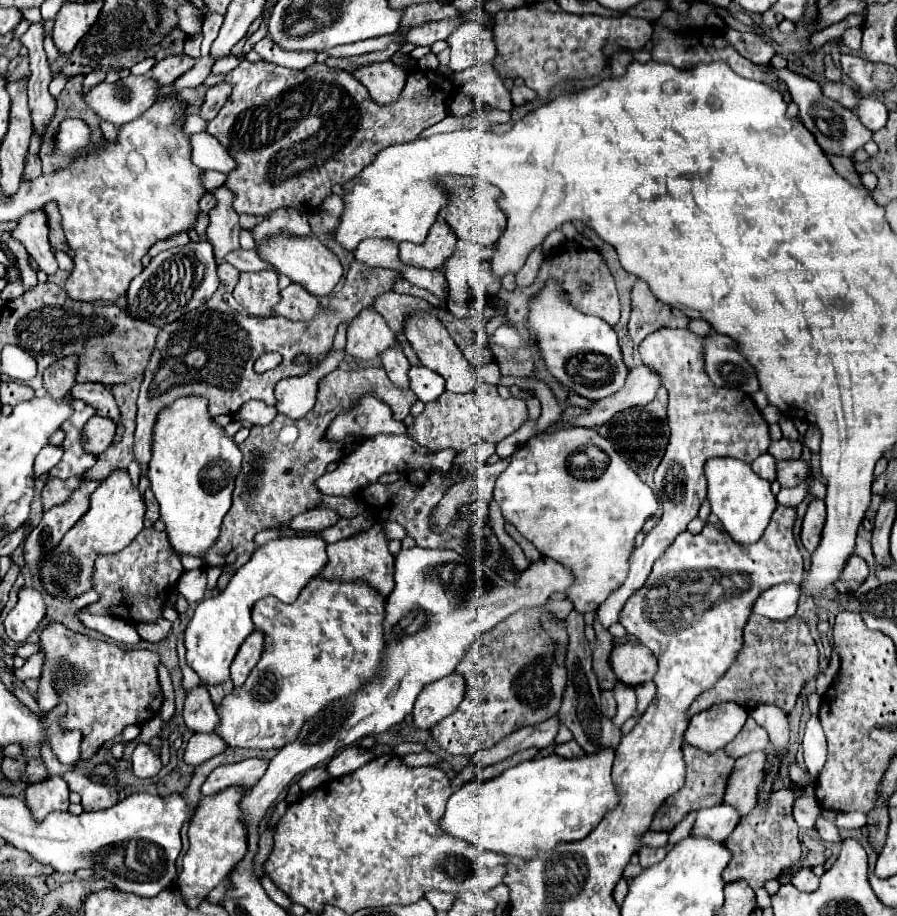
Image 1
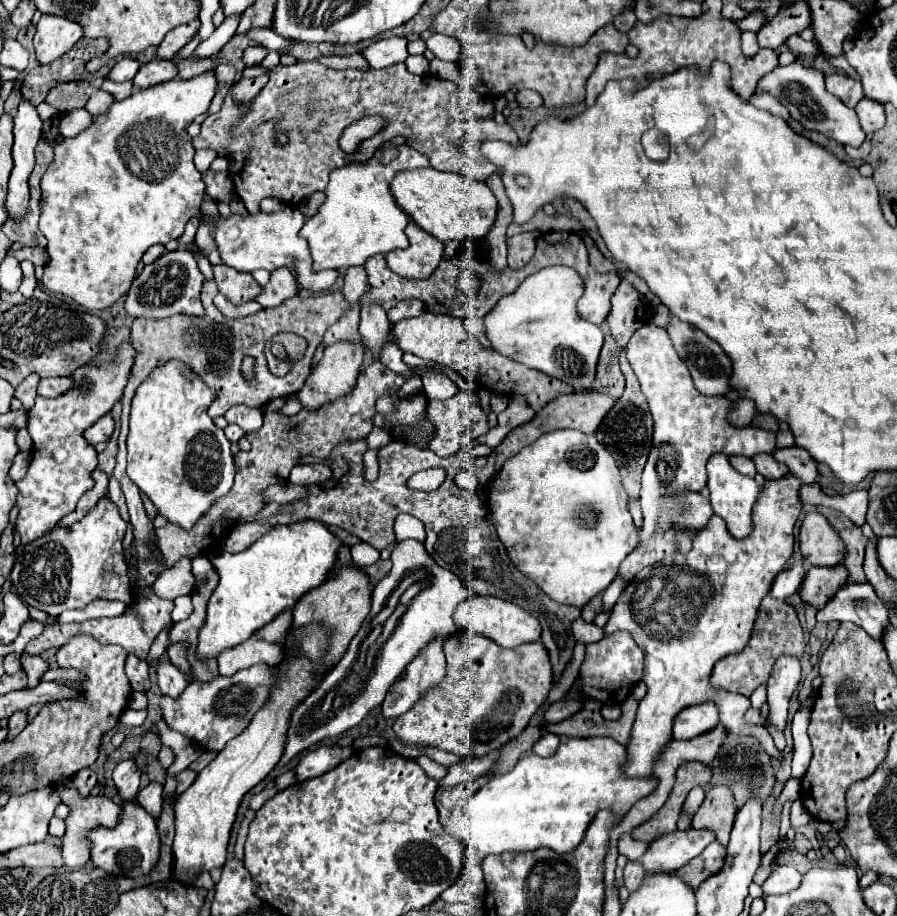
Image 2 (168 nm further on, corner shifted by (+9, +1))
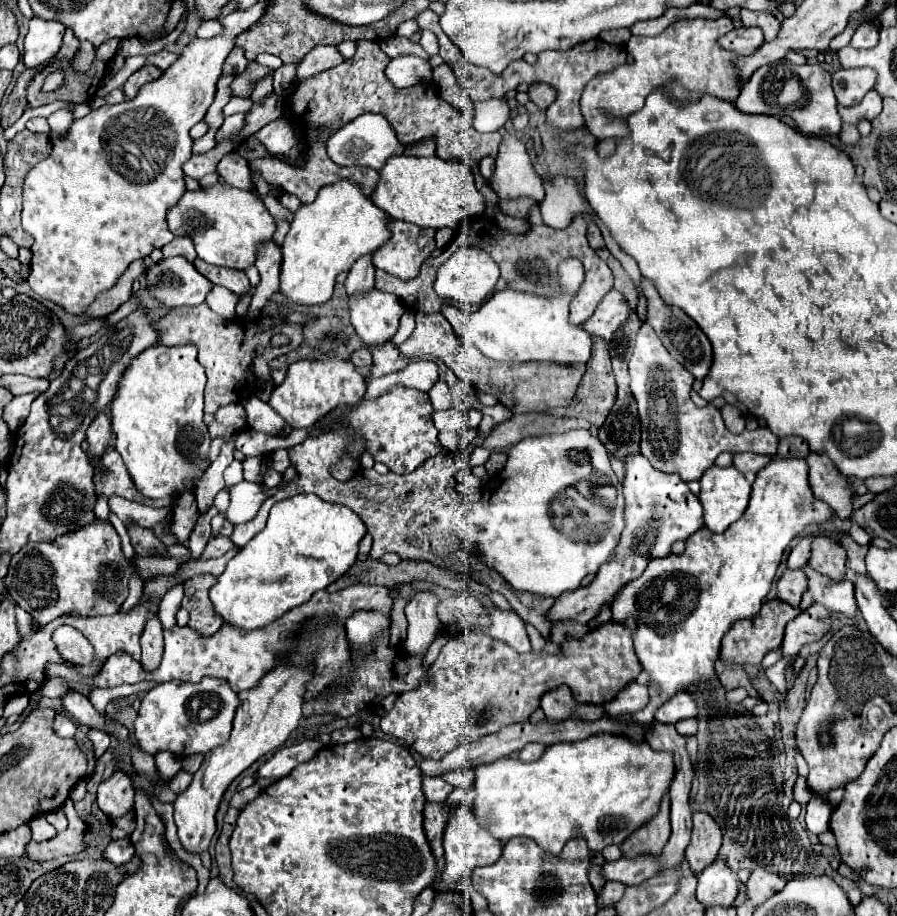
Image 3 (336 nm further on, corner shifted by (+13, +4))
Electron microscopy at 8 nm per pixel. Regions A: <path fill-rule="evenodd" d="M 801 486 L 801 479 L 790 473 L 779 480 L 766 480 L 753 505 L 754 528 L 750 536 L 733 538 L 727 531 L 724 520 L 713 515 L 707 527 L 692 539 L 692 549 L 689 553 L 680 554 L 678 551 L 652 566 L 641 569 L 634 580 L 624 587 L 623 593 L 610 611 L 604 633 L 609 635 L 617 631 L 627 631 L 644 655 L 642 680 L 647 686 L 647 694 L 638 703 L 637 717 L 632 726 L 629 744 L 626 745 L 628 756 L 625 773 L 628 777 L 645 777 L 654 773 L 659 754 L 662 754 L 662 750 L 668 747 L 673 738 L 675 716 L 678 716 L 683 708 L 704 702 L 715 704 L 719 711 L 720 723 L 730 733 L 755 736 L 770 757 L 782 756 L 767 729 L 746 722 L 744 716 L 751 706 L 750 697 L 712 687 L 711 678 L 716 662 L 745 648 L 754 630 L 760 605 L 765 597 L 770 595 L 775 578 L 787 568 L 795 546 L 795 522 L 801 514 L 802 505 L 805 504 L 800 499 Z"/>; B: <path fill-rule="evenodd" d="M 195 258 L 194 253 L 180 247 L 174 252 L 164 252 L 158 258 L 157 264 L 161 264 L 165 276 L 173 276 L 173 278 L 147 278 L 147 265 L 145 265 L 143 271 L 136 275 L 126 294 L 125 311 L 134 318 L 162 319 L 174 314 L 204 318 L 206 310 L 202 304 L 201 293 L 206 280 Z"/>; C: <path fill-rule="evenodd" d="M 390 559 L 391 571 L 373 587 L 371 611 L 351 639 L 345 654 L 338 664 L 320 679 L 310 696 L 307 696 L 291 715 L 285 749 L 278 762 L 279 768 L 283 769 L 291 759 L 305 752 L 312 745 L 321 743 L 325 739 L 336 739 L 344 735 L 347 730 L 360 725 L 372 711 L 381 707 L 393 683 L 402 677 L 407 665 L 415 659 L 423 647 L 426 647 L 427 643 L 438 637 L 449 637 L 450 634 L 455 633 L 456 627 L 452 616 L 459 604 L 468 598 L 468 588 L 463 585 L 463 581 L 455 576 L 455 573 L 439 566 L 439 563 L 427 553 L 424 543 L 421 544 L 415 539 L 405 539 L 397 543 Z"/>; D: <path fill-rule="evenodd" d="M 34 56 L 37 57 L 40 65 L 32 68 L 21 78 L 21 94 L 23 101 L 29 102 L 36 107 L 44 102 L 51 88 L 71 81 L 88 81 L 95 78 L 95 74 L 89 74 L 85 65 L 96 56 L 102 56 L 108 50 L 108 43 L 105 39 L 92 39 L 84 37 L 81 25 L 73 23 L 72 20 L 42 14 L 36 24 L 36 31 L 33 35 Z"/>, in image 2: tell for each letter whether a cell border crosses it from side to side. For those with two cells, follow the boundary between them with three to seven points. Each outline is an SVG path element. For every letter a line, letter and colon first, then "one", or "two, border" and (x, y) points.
A: one
B: one
C: one
D: two, border (83, 37), (52, 62), (40, 65)

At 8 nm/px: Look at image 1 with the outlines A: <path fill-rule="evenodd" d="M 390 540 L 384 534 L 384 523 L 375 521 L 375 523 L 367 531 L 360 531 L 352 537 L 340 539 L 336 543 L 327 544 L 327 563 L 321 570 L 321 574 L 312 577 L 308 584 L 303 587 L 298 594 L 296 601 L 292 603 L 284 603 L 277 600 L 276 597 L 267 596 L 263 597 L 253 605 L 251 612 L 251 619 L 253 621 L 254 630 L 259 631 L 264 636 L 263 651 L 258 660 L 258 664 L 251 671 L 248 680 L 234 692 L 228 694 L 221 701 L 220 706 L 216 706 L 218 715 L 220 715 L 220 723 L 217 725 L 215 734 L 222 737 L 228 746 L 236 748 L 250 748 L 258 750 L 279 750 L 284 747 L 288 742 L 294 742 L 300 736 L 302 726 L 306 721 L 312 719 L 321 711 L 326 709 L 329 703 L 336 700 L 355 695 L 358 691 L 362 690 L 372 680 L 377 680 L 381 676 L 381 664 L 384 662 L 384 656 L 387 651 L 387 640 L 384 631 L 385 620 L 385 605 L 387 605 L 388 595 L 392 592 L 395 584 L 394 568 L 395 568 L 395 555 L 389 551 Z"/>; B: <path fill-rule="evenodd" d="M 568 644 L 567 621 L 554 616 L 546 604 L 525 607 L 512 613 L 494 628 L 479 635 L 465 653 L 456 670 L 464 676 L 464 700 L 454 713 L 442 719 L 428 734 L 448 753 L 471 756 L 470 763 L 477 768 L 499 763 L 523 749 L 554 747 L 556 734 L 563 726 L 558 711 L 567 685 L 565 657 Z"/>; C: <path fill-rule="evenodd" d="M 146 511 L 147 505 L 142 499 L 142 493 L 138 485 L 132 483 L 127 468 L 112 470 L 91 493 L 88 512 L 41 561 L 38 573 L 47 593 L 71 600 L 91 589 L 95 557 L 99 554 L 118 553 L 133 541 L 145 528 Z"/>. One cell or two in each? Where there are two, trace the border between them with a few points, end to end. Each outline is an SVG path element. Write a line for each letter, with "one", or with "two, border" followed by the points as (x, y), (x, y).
A: two, border (322, 573), (326, 579), (363, 579), (386, 598)
B: two, border (557, 714), (539, 723), (517, 728), (502, 740), (489, 748), (481, 749), (472, 757)
C: one

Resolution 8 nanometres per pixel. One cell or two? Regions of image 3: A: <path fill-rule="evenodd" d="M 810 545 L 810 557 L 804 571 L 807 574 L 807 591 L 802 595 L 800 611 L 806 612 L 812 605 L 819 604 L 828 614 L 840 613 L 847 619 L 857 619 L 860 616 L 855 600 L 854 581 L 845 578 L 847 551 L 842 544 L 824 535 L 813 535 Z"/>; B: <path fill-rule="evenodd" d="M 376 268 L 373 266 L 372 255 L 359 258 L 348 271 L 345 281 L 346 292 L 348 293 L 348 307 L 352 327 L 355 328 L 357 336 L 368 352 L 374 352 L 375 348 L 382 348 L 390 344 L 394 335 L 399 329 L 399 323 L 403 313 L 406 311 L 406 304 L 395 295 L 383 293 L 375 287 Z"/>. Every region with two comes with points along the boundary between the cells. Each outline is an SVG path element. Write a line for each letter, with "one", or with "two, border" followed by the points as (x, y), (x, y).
A: two, border (806, 567), (808, 566), (835, 580), (843, 579)
B: two, border (375, 288), (362, 294), (348, 296)

